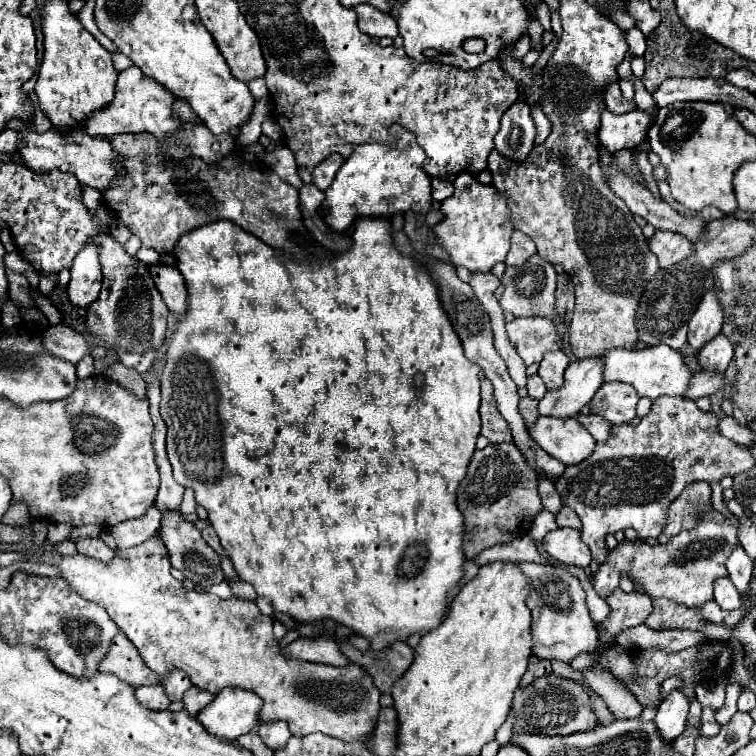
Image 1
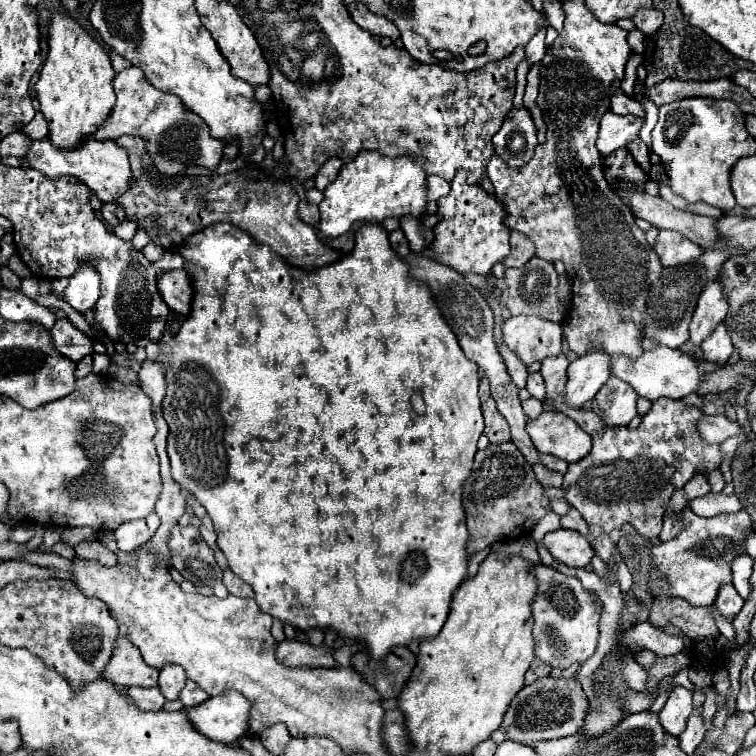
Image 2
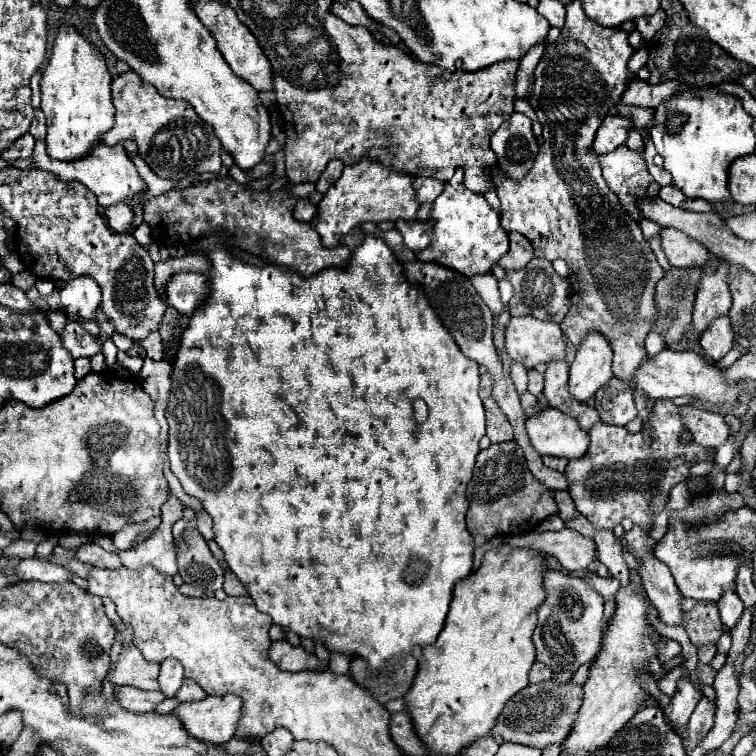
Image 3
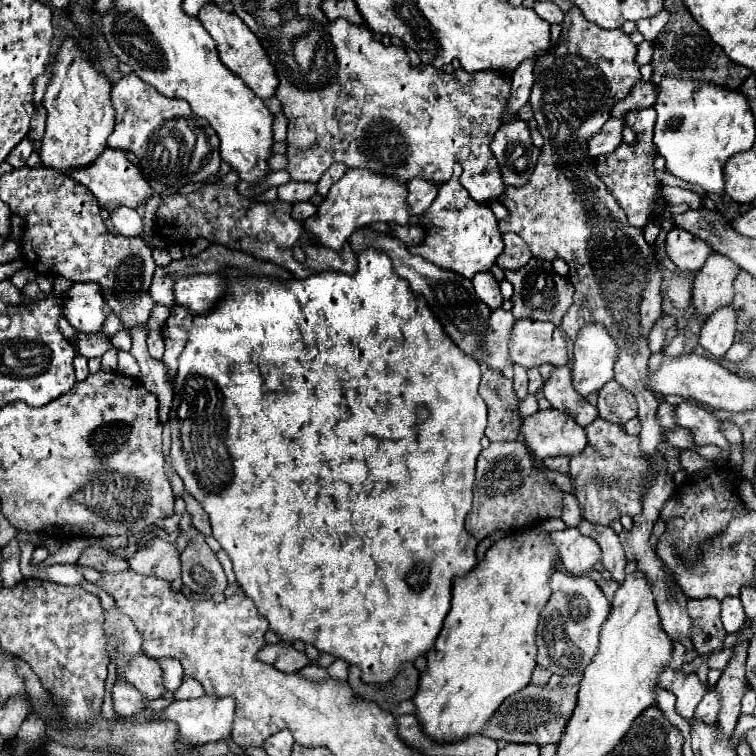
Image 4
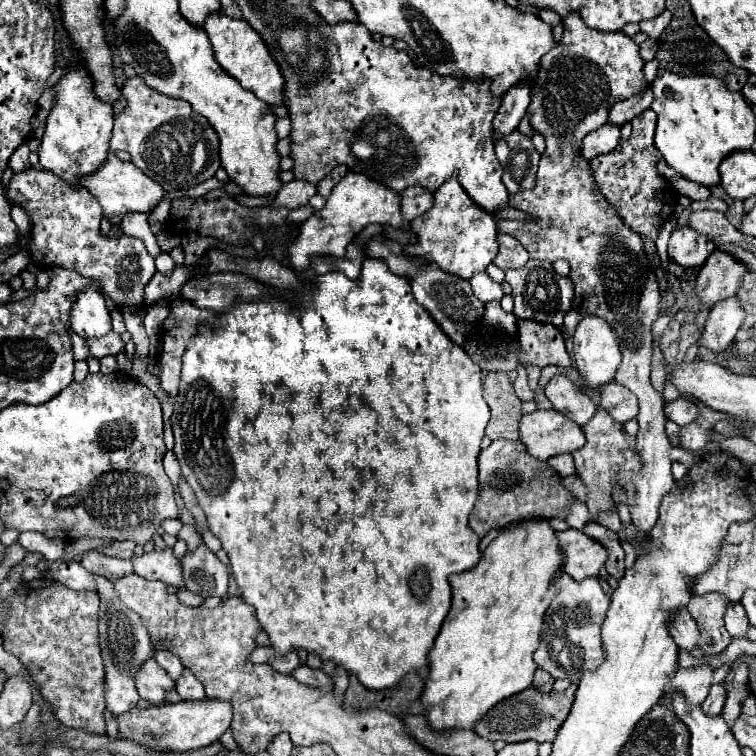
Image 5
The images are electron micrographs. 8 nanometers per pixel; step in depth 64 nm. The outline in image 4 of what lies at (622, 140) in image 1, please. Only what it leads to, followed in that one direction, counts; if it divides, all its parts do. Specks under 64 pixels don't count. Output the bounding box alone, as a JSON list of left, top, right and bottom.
[588,118,626,158]

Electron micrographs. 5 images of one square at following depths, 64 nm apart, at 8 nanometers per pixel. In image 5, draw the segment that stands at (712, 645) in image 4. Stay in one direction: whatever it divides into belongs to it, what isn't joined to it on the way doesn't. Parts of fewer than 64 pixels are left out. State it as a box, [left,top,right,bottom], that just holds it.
[688,592,730,654]

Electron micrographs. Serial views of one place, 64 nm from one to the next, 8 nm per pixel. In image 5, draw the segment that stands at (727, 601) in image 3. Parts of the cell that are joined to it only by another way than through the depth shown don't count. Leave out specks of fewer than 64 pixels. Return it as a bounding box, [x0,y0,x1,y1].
[724,602,748,638]

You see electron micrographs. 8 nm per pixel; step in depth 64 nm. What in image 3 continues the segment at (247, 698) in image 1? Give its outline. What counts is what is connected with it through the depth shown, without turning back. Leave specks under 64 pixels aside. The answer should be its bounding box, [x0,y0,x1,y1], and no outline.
[172,694,242,744]

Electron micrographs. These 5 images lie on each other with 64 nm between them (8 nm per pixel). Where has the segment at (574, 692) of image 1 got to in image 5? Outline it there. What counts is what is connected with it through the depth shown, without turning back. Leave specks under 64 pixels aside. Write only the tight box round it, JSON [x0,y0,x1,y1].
[474,684,576,742]

